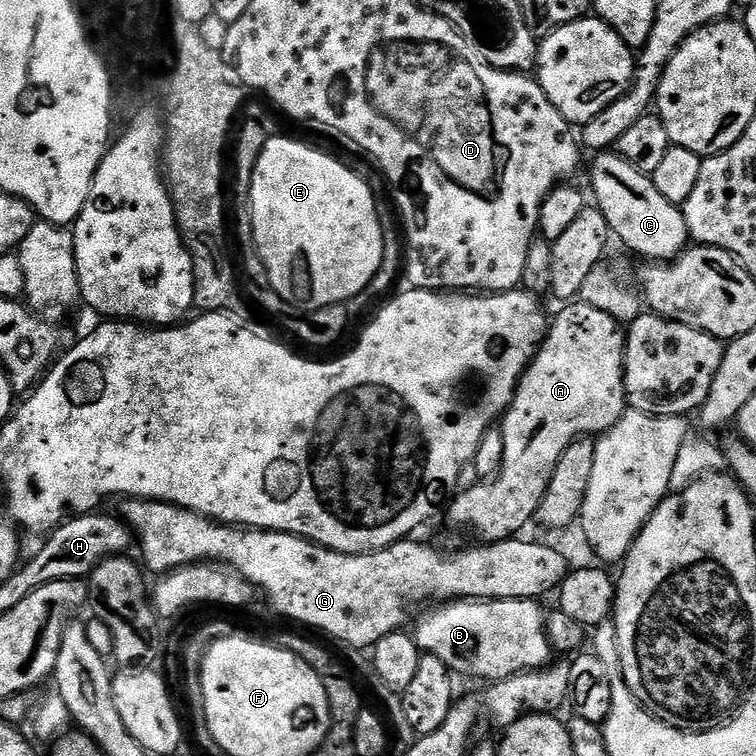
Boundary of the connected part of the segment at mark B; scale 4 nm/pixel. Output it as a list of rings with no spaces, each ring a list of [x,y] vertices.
[[[453,600],[443,606],[433,607],[436,608],[433,612],[428,612],[420,621],[415,621],[416,644],[421,653],[442,658],[449,672],[477,676],[485,682],[508,680],[529,670],[546,669],[554,653],[544,625],[546,612],[538,605],[536,600]]]

